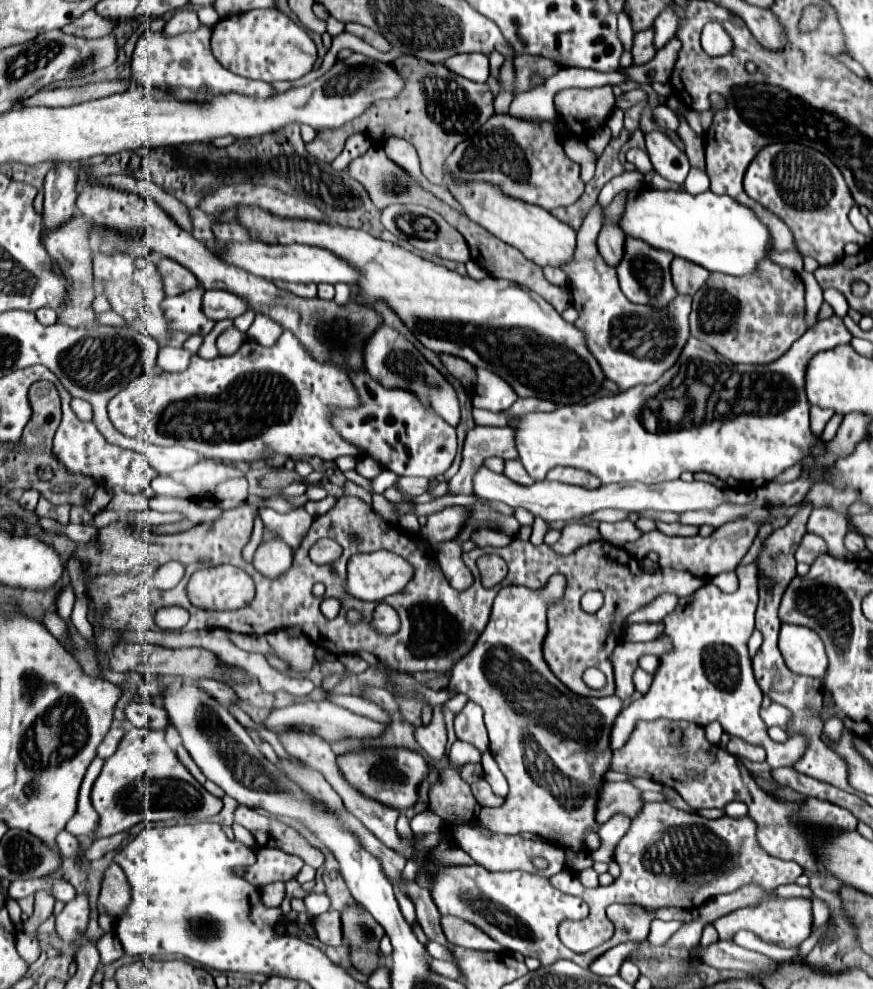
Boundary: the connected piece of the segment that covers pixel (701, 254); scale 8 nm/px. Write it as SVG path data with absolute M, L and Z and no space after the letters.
M646 189L642 193L630 193L622 221L618 223L626 235L644 239L656 249L684 257L708 271L726 275L754 275L758 263L768 259L772 249L772 235L768 227L750 211L728 195L716 195L712 191L690 195L678 191Z

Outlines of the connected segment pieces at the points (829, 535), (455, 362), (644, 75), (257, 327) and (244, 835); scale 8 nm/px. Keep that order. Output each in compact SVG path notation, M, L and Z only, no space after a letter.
M816 509L812 511L806 529L808 533L816 533L826 539L830 555L840 559L854 559L854 555L850 551L844 551L844 545L842 545L842 537L848 531L848 523L840 513L832 509Z
M442 353L440 359L442 359L442 363L446 365L446 369L448 369L452 375L456 375L456 377L462 381L462 385L472 393L474 387L476 387L476 379L478 379L476 367L472 367L468 361L464 361L464 359L460 359L460 357L446 355L446 353Z
M674 35L658 53L650 63L644 65L632 65L630 69L622 69L630 75L632 81L638 83L654 83L654 81L670 81L674 63L676 63L676 55L682 49L682 41Z
M258 313L247 331L247 336L264 347L272 347L280 333L282 333L282 327L278 323L274 323L270 317Z
M234 823L234 825L232 825L232 829L234 829L236 839L238 839L240 843L244 843L248 849L252 849L252 851L256 853L256 849L258 849L258 847L256 847L256 841L252 839L252 835L250 835L242 825L238 825L238 823Z

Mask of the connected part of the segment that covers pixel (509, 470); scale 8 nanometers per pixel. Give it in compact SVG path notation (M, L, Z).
M506 461L506 463L504 463L504 475L506 475L508 479L520 483L520 485L532 485L532 483L534 483L534 481L528 477L528 473L524 471L524 467L522 467L520 461Z

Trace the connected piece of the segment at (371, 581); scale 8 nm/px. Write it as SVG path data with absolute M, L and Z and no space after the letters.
M390 551L356 553L348 561L346 593L380 603L384 597L398 593L412 579L412 567Z

